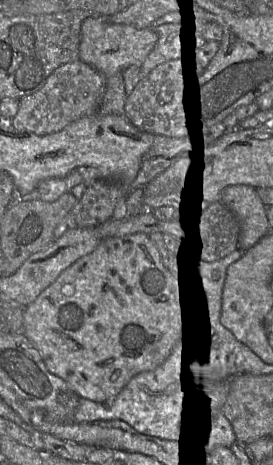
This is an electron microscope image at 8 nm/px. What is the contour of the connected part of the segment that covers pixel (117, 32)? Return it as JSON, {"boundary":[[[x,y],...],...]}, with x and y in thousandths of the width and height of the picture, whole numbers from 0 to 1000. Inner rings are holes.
{"boundary":[[[315,39],[297,54],[289,129],[330,140],[381,166],[443,159],[462,146],[527,129],[579,86],[553,60],[502,62],[480,54],[414,52],[385,39]]]}

